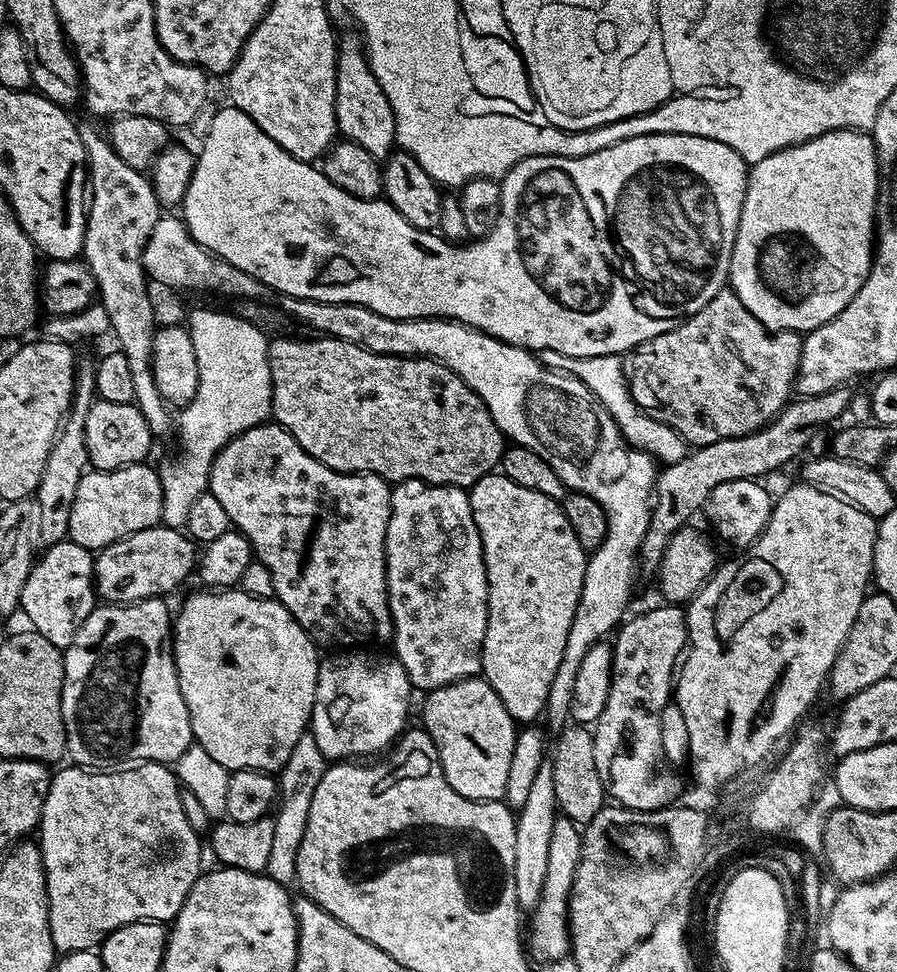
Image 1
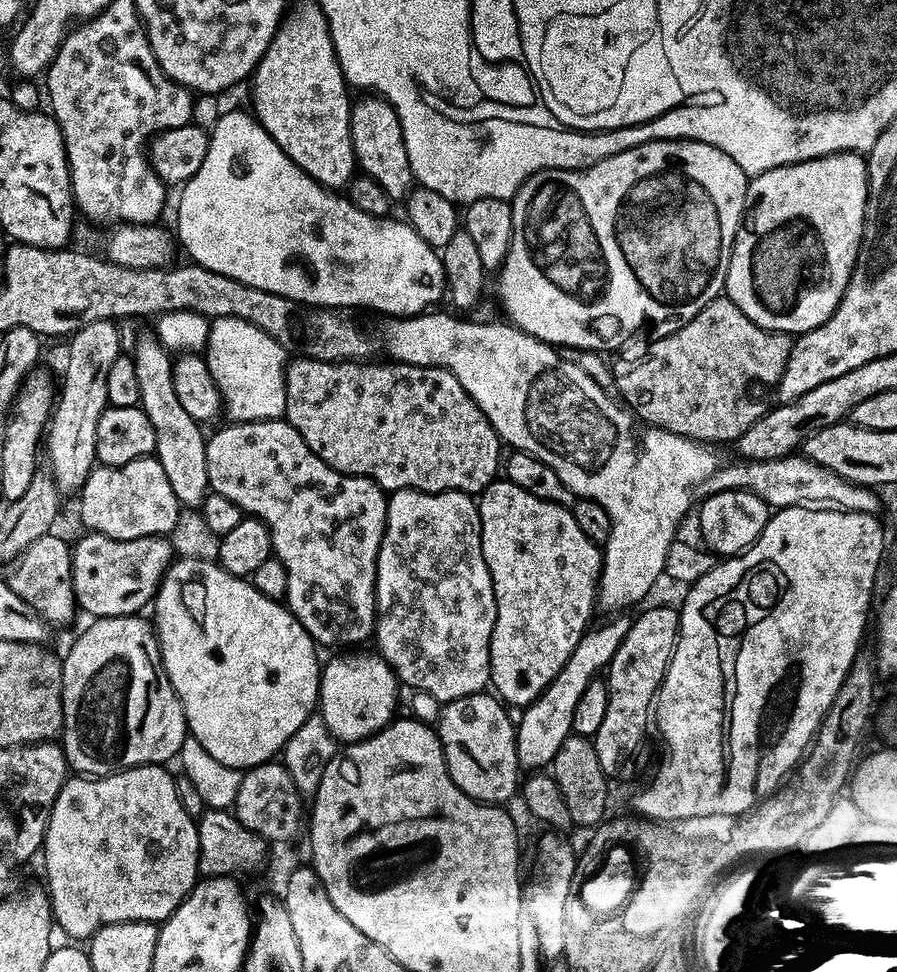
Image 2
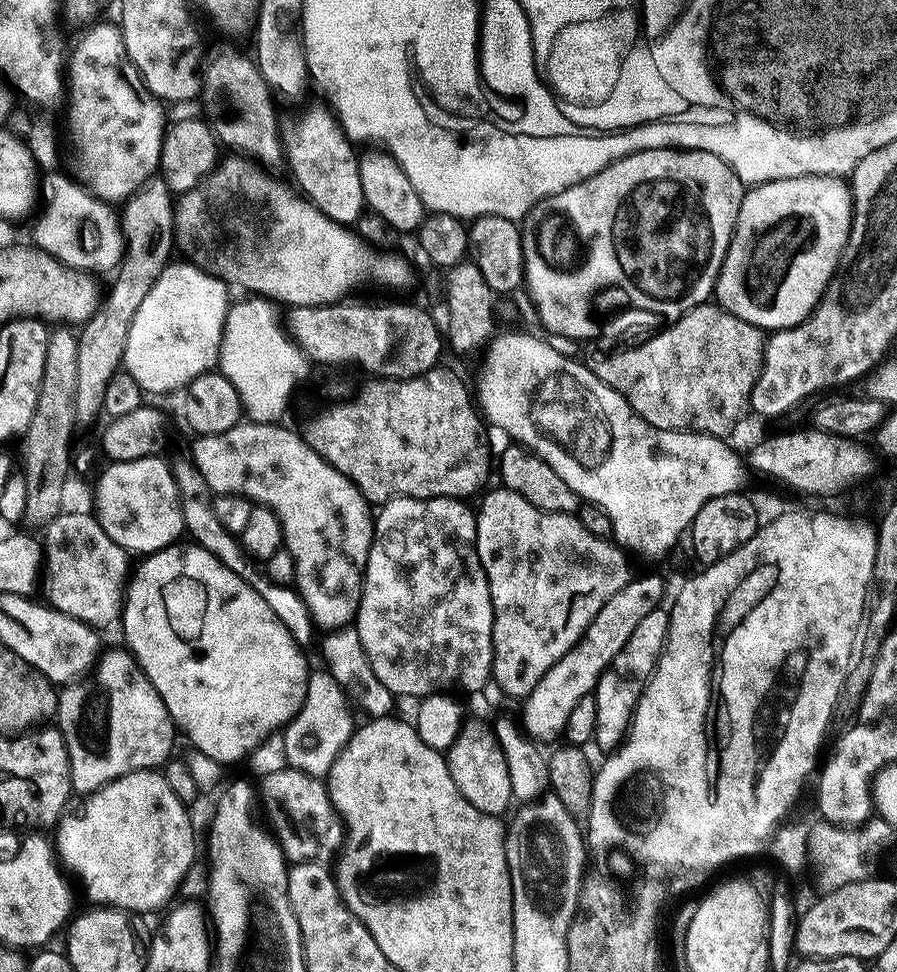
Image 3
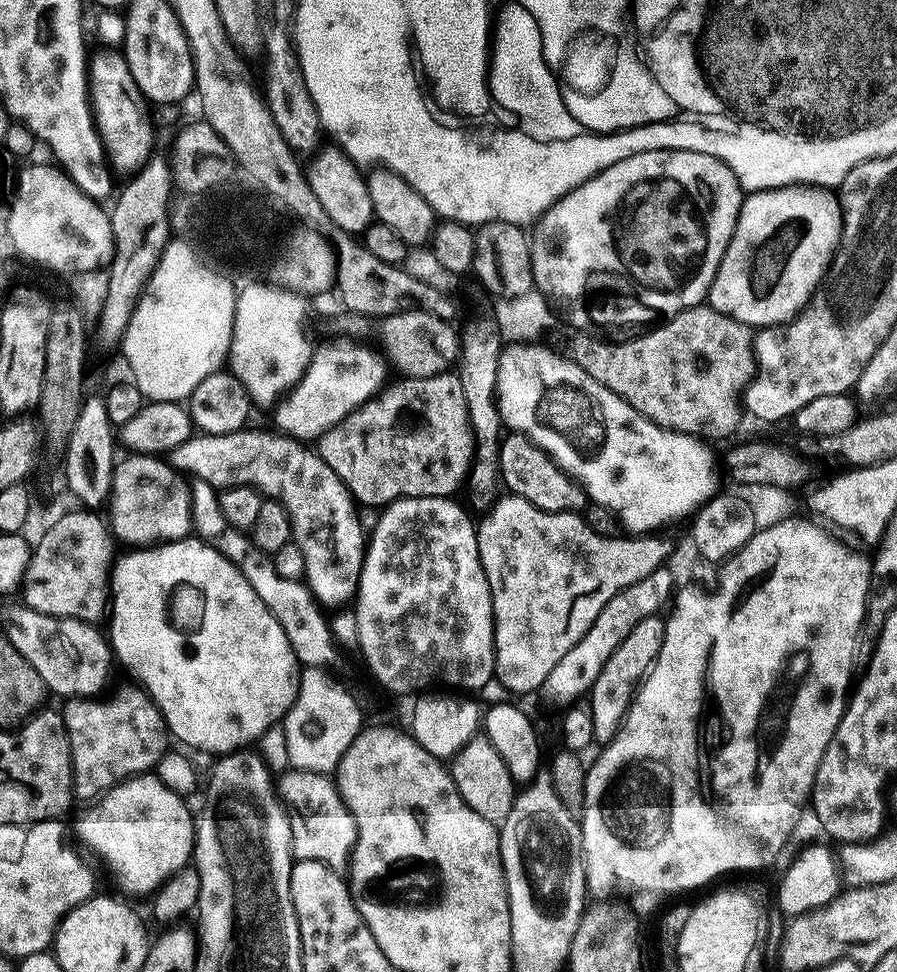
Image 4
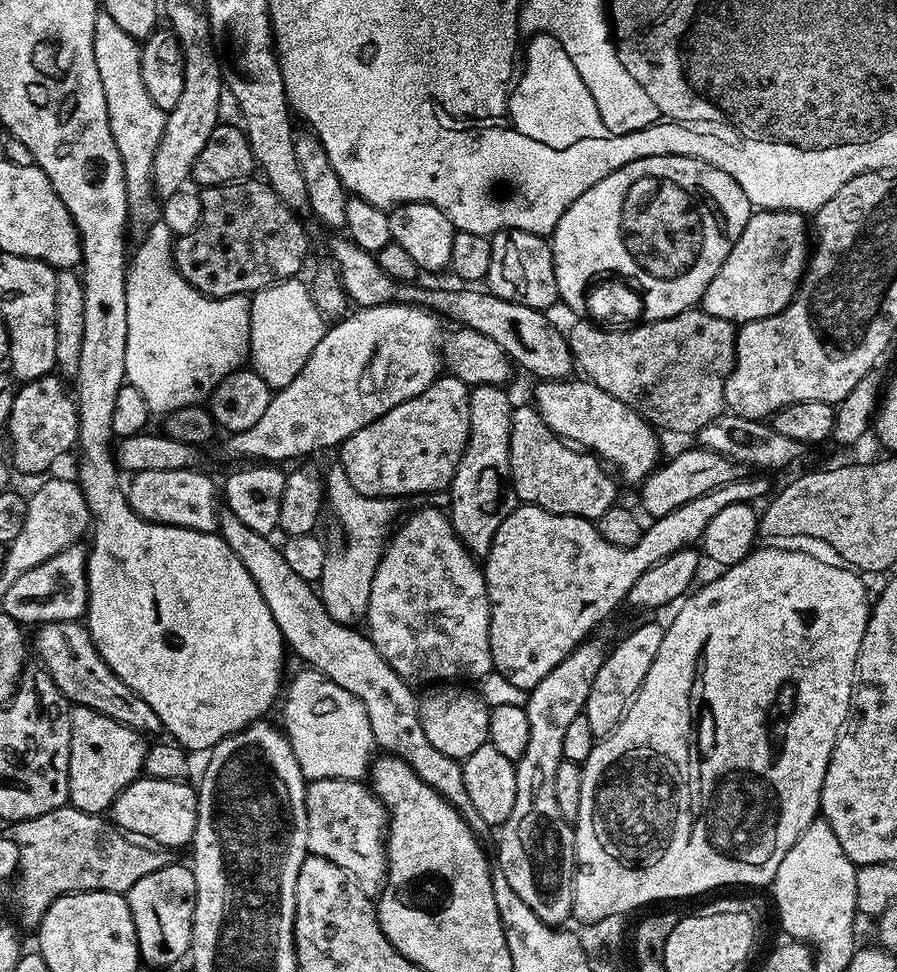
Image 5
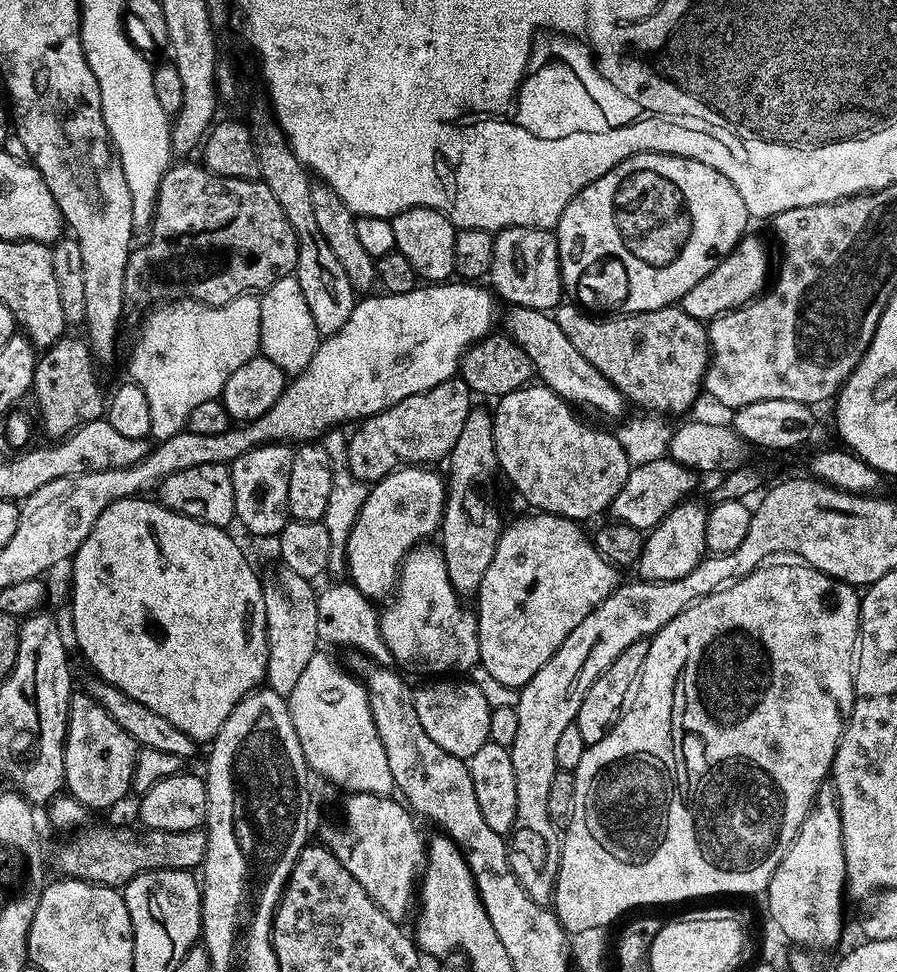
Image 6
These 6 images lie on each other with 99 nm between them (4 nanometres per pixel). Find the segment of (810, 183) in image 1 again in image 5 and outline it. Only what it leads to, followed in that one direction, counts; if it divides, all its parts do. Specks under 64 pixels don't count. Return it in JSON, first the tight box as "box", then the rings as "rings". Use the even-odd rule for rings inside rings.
{"box":[702,211,810,322],"rings":[[[753,211],[726,262],[706,286],[702,310],[714,318],[747,322],[778,314],[792,301],[810,259],[810,224],[803,212]]]}

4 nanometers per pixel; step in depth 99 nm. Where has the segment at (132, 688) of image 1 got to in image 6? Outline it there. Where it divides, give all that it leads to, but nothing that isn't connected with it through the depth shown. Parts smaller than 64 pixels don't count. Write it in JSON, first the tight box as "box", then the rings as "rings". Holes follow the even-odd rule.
{"box":[64,694,138,810],"rings":[[[91,694],[73,695],[68,703],[68,732],[64,736],[64,788],[67,795],[89,810],[108,808],[132,787],[132,767],[138,745],[135,740],[106,714]]]}

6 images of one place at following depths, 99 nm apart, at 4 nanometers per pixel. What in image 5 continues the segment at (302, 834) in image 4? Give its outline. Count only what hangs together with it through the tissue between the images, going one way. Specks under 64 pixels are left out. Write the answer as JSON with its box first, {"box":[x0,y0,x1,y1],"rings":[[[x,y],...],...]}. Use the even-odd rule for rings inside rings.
{"box":[306,778,390,897],"rings":[[[342,778],[311,781],[306,787],[306,818],[309,853],[335,860],[367,896],[379,897],[388,878],[386,833],[390,817],[371,787],[359,780]]]}

